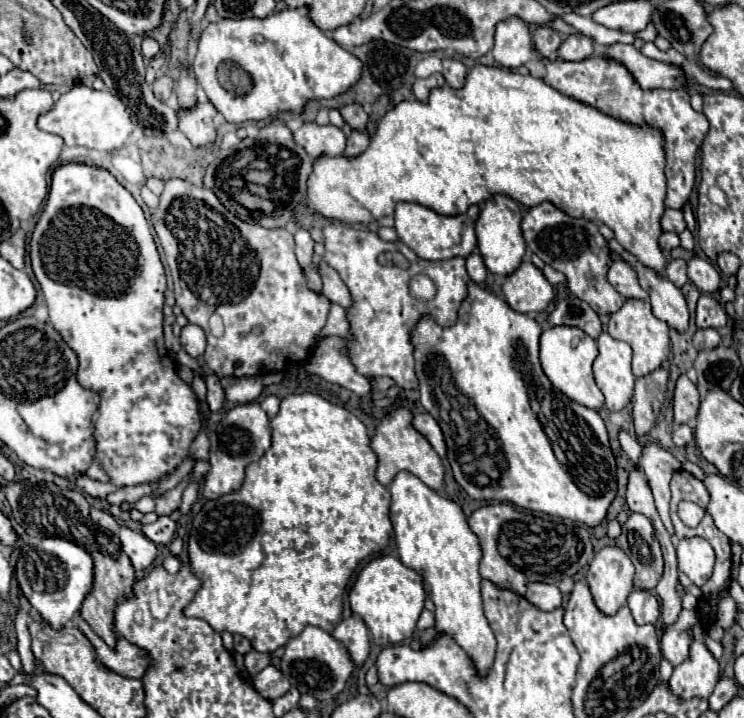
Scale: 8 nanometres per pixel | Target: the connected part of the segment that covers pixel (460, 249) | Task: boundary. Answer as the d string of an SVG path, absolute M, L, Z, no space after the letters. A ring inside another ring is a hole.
M398 202L396 212L394 212L394 218L396 218L394 228L398 232L398 238L406 246L410 246L420 258L426 258L426 260L448 260L454 256L466 258L476 248L474 224L476 224L478 212L480 212L478 206L470 206L468 212L464 212L464 214L444 216L444 214L434 212L428 206L422 206L422 204Z

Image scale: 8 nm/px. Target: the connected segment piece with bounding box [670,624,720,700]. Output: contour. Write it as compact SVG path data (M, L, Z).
M696 624L692 628L690 656L672 672L670 688L682 700L690 700L694 696L708 698L718 682L718 676L720 676L718 660L706 648L704 644L706 638L708 638L706 628L702 624Z

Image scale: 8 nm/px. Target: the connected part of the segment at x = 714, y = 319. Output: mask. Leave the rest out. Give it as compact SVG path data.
M702 294L696 308L696 326L698 328L722 328L728 324L728 314L724 306L712 294Z

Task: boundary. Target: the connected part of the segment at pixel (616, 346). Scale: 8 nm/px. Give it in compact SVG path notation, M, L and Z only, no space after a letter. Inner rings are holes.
M608 332L598 338L598 358L594 362L594 378L600 386L606 408L610 412L620 412L628 406L634 394L634 374L630 370L632 348L626 342L614 340Z

